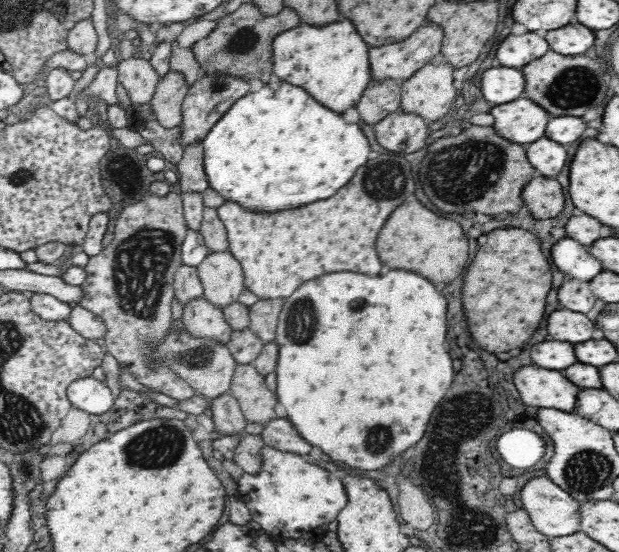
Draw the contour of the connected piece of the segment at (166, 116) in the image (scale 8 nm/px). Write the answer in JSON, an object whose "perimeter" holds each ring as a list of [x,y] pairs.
{"perimeter":[[[170,70],[159,82],[149,105],[151,118],[166,130],[178,128],[183,123],[181,105],[188,91],[184,76]]]}

